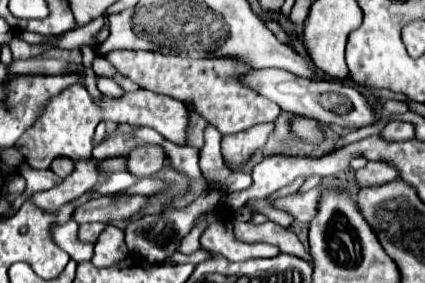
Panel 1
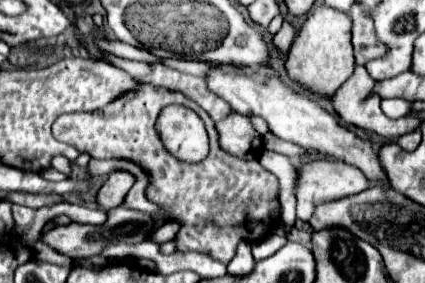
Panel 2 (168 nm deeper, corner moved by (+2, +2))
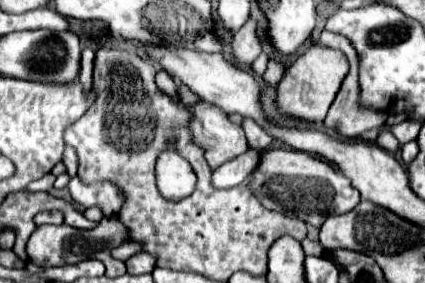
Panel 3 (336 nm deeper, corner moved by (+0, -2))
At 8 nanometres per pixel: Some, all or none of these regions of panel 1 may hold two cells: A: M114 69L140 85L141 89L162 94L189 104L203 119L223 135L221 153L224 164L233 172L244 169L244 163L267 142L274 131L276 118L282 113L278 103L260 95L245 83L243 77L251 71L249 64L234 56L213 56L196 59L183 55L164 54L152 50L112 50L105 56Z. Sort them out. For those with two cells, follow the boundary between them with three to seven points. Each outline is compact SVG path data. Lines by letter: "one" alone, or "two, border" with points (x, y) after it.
A: two, border (272, 123), (261, 122), (236, 134), (223, 136)

